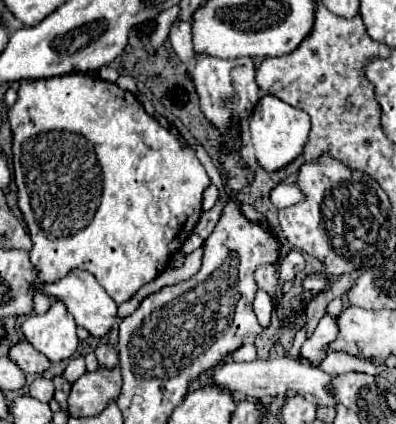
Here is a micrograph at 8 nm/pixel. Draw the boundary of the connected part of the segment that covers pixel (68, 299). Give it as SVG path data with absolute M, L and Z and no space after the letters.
M73 270L63 280L55 282L55 284L43 284L41 288L45 294L49 294L53 298L61 298L63 304L67 306L67 310L73 314L77 326L83 326L93 338L107 338L109 332L115 328L117 304L109 298L109 294L93 278L93 274L83 272L83 270Z

